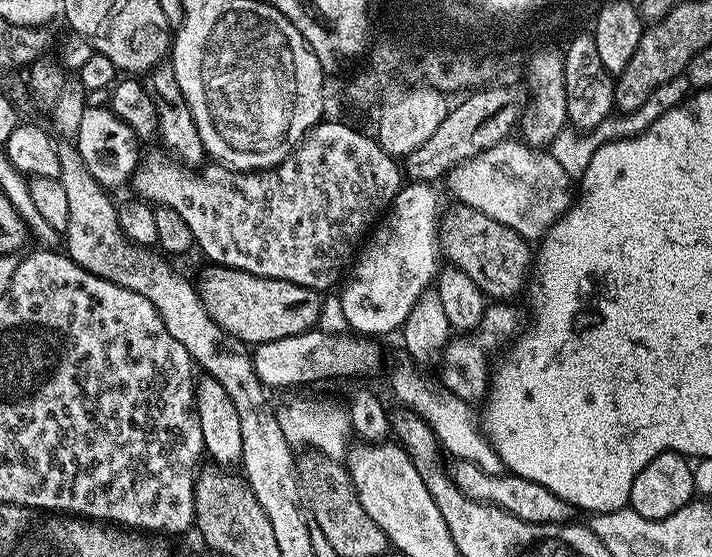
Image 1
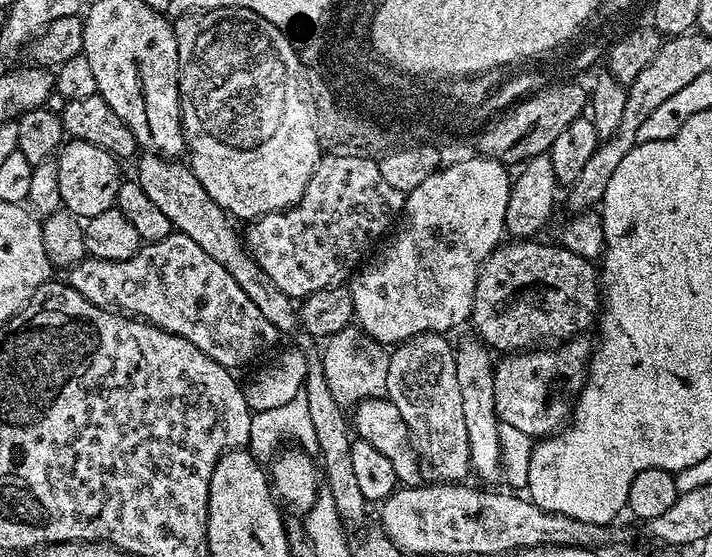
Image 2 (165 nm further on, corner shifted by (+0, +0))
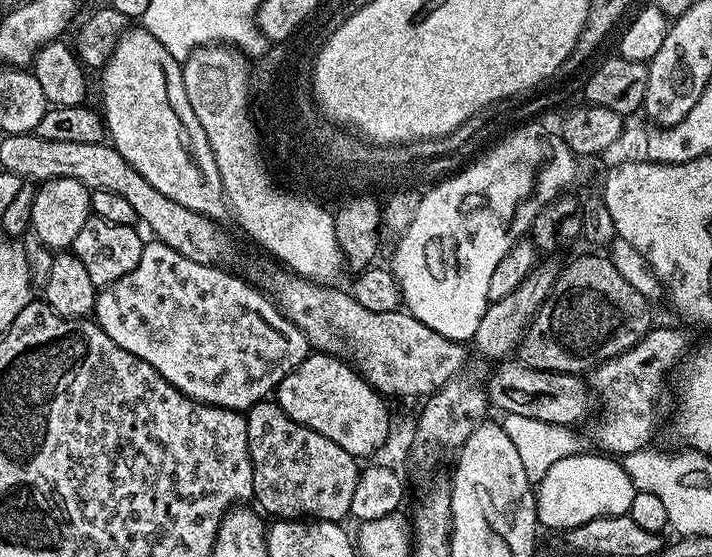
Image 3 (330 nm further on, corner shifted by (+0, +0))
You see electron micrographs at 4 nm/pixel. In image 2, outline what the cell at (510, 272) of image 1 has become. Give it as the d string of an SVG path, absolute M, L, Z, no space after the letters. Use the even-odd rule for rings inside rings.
M533 238L531 240L512 240L511 242L504 242L497 246L493 252L485 258L480 272L477 274L477 282L474 286L472 314L470 317L470 324L476 328L475 335L479 336L489 349L495 350L500 354L507 354L510 352L522 352L525 350L535 349L537 346L555 346L565 340L571 340L579 337L588 327L595 325L598 320L598 313L602 308L602 289L598 279L598 268L595 263L586 258L582 258L578 254L574 254L570 250L561 248L559 243L552 242L552 244L539 244L539 239Z

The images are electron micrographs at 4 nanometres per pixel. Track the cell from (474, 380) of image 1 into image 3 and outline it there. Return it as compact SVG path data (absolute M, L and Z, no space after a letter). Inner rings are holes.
M656 326L645 334L642 342L592 369L590 387L599 403L600 400L604 403L604 417L592 432L592 440L601 453L623 458L632 452L645 451L651 445L648 443L660 419L674 402L673 389L672 392L668 389L668 372L676 367L677 371L689 352L688 336L682 329Z

